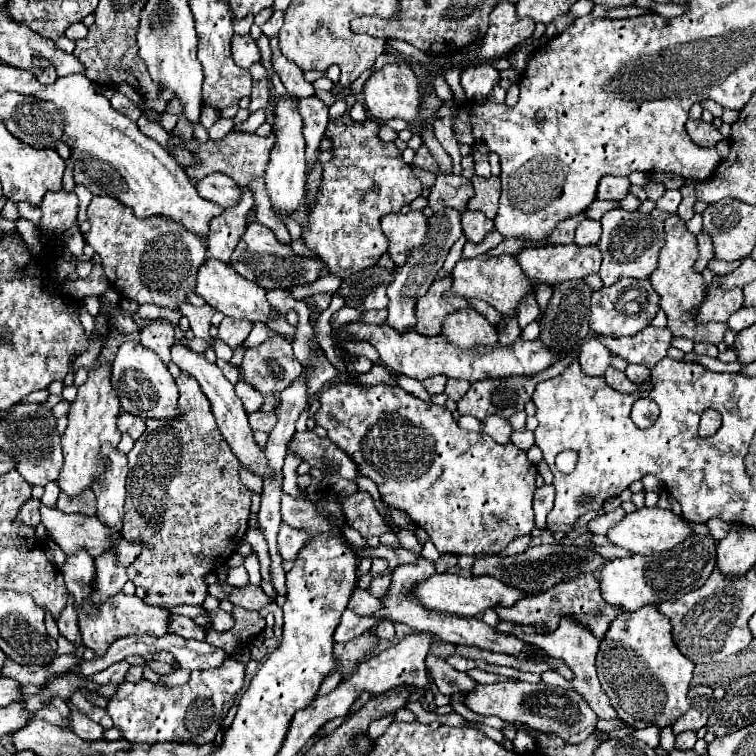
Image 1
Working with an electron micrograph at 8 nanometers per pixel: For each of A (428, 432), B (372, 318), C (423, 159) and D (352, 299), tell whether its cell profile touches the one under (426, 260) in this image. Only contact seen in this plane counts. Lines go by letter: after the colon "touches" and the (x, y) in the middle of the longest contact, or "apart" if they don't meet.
A: apart
B: touches (387, 315)
C: apart
D: touches (386, 289)

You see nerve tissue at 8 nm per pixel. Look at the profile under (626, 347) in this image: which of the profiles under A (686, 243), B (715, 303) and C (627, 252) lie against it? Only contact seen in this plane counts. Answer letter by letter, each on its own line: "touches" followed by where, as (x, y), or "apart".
A: touches (670, 330)
B: apart
C: apart

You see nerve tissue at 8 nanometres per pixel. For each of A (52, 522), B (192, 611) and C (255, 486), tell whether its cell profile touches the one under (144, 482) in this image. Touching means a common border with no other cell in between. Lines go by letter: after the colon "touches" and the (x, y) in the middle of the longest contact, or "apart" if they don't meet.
A: touches (130, 540)
B: touches (184, 604)
C: touches (241, 480)

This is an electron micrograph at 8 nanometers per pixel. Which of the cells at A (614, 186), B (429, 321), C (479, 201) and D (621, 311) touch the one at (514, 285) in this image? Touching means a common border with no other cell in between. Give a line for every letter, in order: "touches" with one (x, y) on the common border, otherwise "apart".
A: apart
B: touches (453, 293)
C: apart
D: apart

